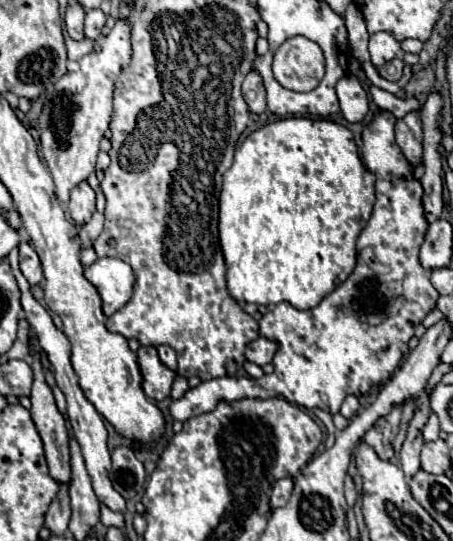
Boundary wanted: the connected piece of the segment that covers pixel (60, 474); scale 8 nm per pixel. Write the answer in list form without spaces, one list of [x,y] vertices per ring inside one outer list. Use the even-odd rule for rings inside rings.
[[[35,350],[33,352],[33,374],[35,374],[35,382],[33,382],[33,390],[31,390],[31,418],[39,430],[39,436],[43,440],[43,446],[45,446],[45,458],[47,458],[47,464],[49,464],[49,472],[51,476],[61,484],[61,482],[69,482],[71,480],[71,454],[69,454],[69,434],[67,434],[67,426],[65,426],[65,418],[63,414],[57,410],[57,404],[55,404],[55,398],[53,398],[53,392],[51,388],[47,386],[45,382],[45,376],[43,376],[43,368],[41,368],[41,362],[39,362],[39,354]]]

